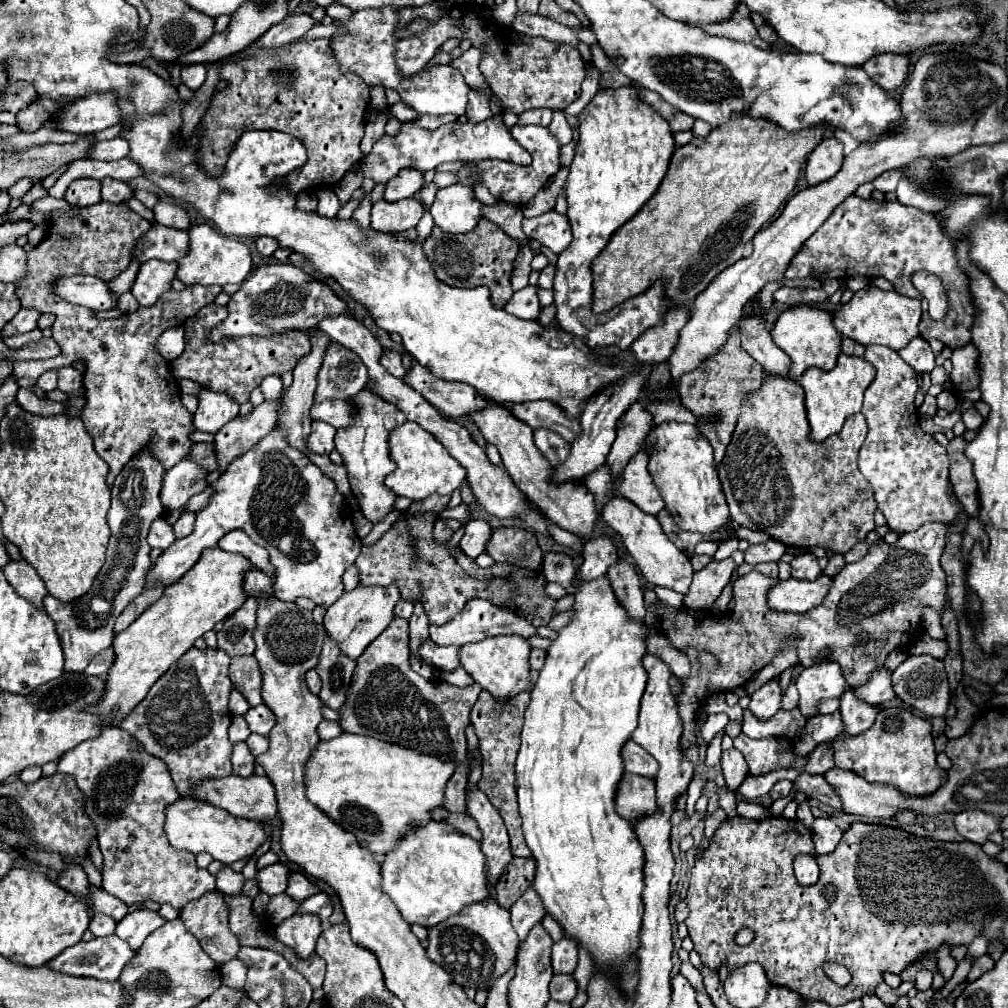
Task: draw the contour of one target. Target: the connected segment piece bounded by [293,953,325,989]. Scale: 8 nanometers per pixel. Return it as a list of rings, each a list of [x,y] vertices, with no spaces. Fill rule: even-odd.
[[[317,953],[309,955],[309,959],[293,959],[293,963],[297,963],[297,971],[301,971],[305,975],[305,979],[311,983],[313,989],[319,989],[323,985],[323,977],[325,977],[325,959],[321,959]]]

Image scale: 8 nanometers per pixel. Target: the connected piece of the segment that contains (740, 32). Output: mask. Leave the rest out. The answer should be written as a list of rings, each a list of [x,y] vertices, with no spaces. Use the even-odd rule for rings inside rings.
[[[739,3],[735,15],[729,21],[717,23],[717,25],[701,25],[703,31],[707,31],[709,35],[719,35],[719,37],[727,37],[733,41],[741,41],[741,43],[753,43],[761,49],[769,49],[771,43],[763,41],[757,33],[757,27],[753,25],[751,17],[749,17],[749,9],[745,7],[745,3]]]

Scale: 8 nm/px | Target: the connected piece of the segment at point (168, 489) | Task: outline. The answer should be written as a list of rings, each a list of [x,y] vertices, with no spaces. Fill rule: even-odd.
[[[191,459],[177,463],[173,469],[165,473],[165,479],[163,479],[163,489],[161,489],[163,507],[169,511],[185,507],[185,503],[193,495],[205,491],[205,487],[209,485],[207,475],[209,471],[205,471],[203,467],[197,467],[197,463],[193,463]]]

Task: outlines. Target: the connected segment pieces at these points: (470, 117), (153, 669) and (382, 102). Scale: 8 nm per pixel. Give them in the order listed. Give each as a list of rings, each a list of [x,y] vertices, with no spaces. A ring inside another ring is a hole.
[[[469,91],[469,105],[467,105],[467,121],[469,123],[479,123],[489,119],[493,113],[489,109],[489,97]]]
[[[219,547],[207,549],[177,583],[165,587],[157,603],[149,605],[147,611],[131,623],[131,627],[115,635],[115,663],[105,679],[105,695],[101,695],[101,703],[93,703],[89,711],[113,715],[113,707],[121,707],[121,711],[113,715],[113,725],[119,725],[121,719],[125,719],[125,715],[129,715],[129,711],[145,699],[151,685],[193,647],[195,639],[215,629],[217,623],[227,619],[245,603],[247,595],[243,591],[243,575],[251,567],[251,561],[243,555],[233,555]]]
[[[371,87],[369,91],[371,91],[371,109],[373,109],[373,111],[381,113],[381,111],[389,109],[387,99],[385,99],[385,89],[383,89],[383,87]]]

